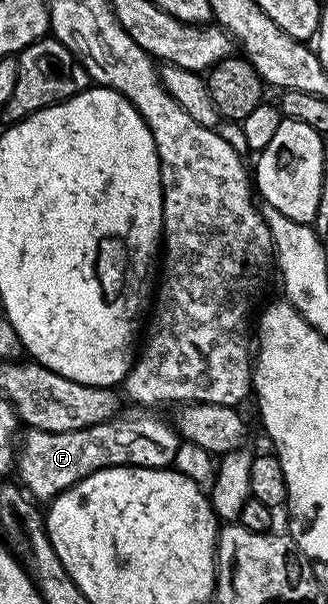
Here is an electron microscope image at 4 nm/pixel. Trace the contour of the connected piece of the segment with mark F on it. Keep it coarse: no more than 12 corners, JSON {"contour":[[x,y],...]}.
{"contour":[[157,417],[48,433],[26,428],[16,480],[48,503],[116,465],[174,464]]}

